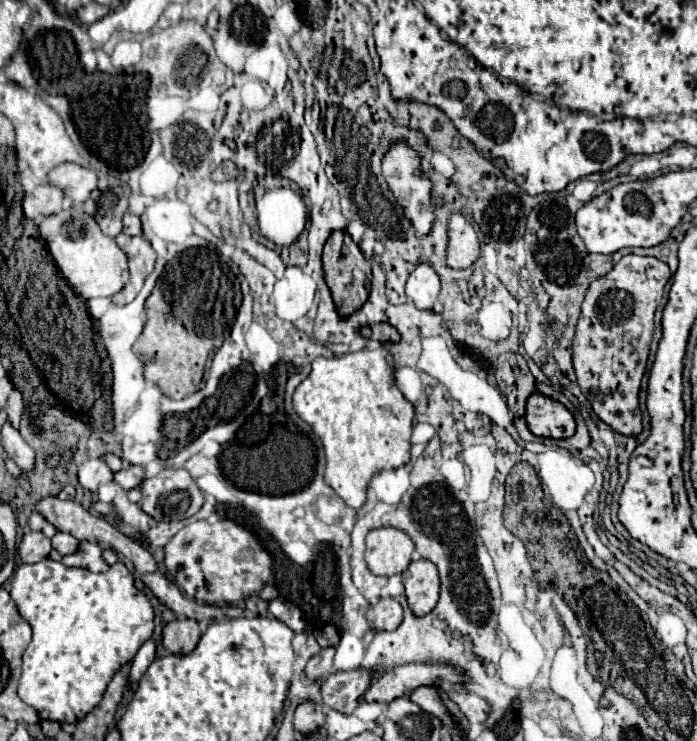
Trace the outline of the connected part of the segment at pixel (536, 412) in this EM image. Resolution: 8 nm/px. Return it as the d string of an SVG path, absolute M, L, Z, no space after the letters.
M535 392L531 394L531 398L527 400L527 424L529 424L529 430L539 436L539 438L571 438L575 434L575 418L571 416L571 412Z

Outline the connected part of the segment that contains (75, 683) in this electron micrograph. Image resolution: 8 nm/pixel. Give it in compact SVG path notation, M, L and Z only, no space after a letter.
M55 560L21 564L13 574L11 598L17 608L25 608L21 616L33 628L33 640L23 654L23 674L19 682L19 698L33 706L41 720L79 722L103 698L107 684L117 668L131 662L139 646L153 634L153 606L149 598L135 586L133 574L125 564L115 562L107 572L89 572L87 568L69 568Z

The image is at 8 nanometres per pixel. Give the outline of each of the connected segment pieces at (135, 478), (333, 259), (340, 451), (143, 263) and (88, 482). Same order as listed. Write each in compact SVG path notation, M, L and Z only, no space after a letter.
M129 466L127 470L115 474L115 482L117 482L123 490L141 488L141 484L145 482L145 470L143 470L141 466Z
M337 230L329 236L323 250L323 270L325 270L327 286L331 288L333 300L341 316L349 316L355 310L359 310L361 304L365 304L371 290L371 264L347 232Z
M363 348L333 358L315 358L311 374L293 394L295 412L321 438L327 456L325 482L351 508L361 508L373 474L409 462L413 406L395 384L389 348Z
M119 234L115 240L117 240L119 248L129 258L131 280L111 300L113 300L113 304L129 304L141 292L145 278L153 272L157 254L155 254L153 246L143 236L125 236L125 234Z
M101 458L85 460L79 466L79 484L89 492L95 492L99 486L109 484L111 480L113 480L113 472L109 470L105 460L101 460Z

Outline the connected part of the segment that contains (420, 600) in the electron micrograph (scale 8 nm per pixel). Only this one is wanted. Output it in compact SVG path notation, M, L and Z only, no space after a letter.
M415 560L401 574L409 608L415 616L431 612L439 600L439 576L437 566L429 560Z

